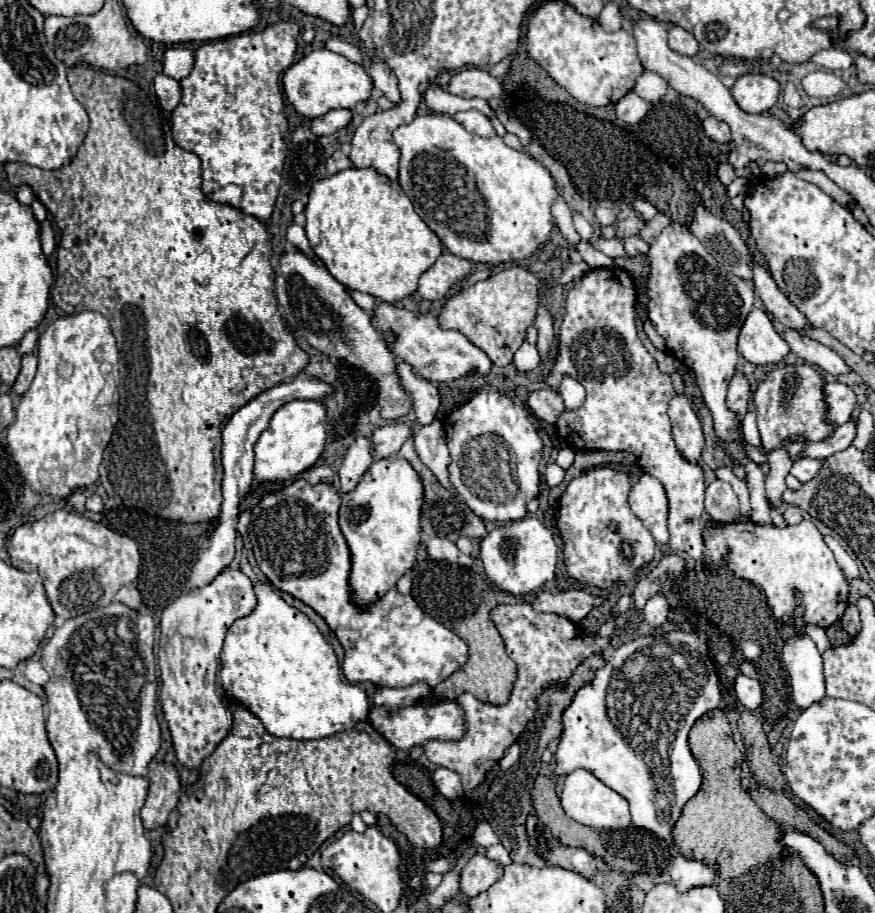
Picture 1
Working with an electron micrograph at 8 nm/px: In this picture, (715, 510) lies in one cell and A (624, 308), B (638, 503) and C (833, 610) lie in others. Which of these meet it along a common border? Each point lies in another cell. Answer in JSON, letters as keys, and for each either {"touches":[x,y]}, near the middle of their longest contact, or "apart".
{"A":{"touches":[704,507]},"B":"apart","C":{"touches":[724,523]}}

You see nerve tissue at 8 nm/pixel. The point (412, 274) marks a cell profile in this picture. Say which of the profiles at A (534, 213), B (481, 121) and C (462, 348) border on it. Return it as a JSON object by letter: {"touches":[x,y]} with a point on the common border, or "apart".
{"A":{"touches":[419,215]},"B":"apart","C":{"touches":[386,302]}}

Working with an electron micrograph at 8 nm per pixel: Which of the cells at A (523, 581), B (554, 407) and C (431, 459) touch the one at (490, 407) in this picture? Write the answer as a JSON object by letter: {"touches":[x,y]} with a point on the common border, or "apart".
{"A":{"touches":[510,521]},"B":{"touches":[528,410]},"C":{"touches":[449,455]}}

